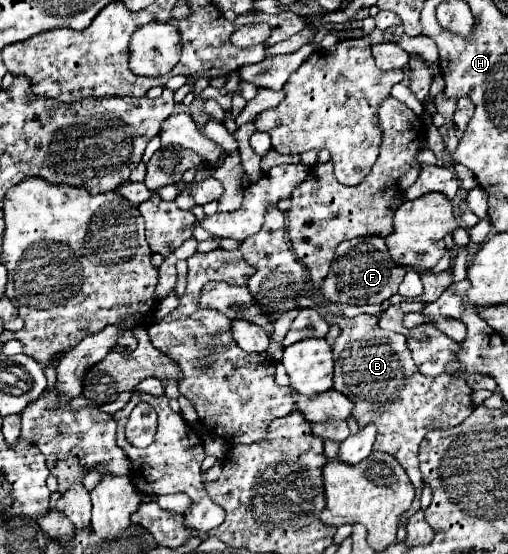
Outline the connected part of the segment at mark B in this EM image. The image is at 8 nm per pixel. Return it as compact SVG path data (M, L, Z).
M298 296L297 301L299 307L314 308L320 312L327 323L336 324L340 327L340 335L338 335L336 343L332 345L332 349L334 349L334 389L348 395L354 401L352 417L358 421L360 427L366 427L370 423L374 423L378 427L374 451L394 455L398 459L398 463L404 467L404 471L408 473L410 481L412 481L415 497L410 509L400 516L400 527L421 508L420 498L424 481L422 481L422 475L420 469L418 469L418 445L420 445L420 441L424 439L428 429L444 429L444 427L454 427L454 425L462 423L474 411L472 389L466 385L466 379L462 375L438 375L438 377L422 375L418 371L416 363L412 361L410 349L406 345L406 337L400 335L400 333L380 329L378 327L378 317L362 313L358 317L346 319L346 317L332 315L326 310L320 309L308 297Z

